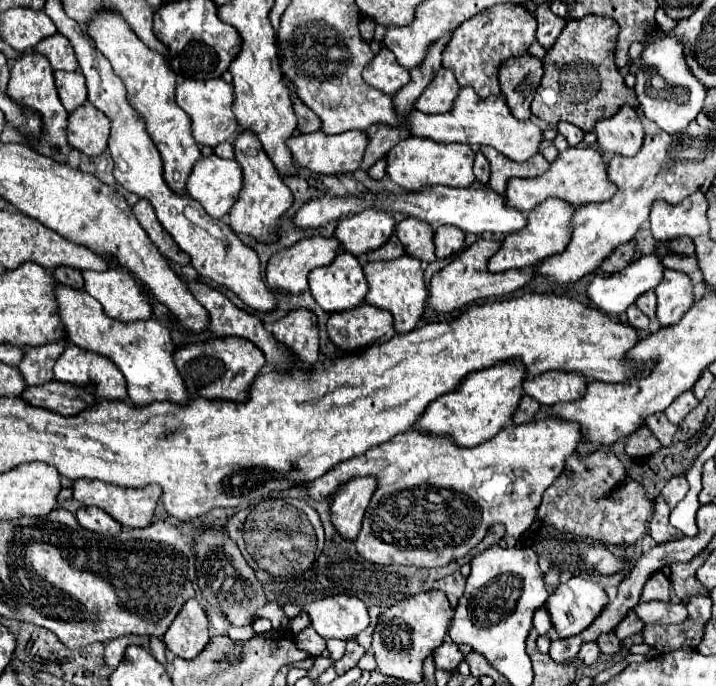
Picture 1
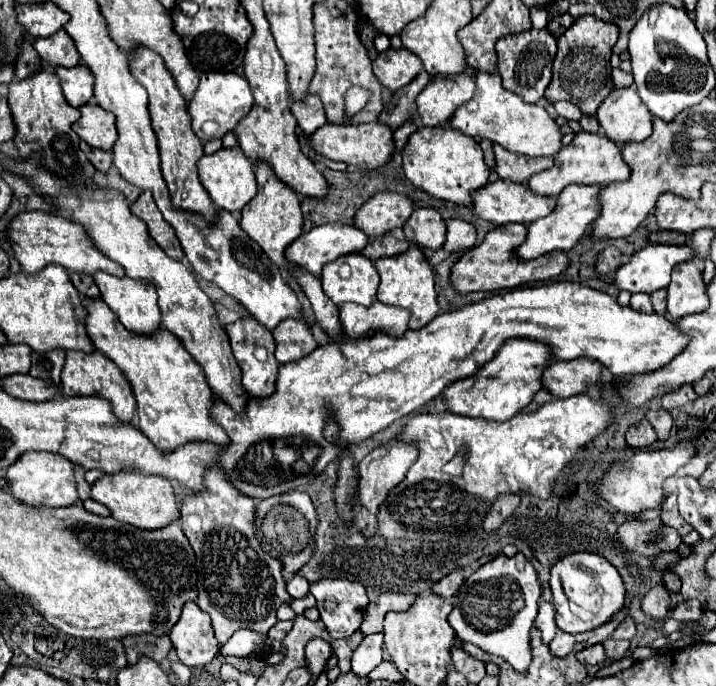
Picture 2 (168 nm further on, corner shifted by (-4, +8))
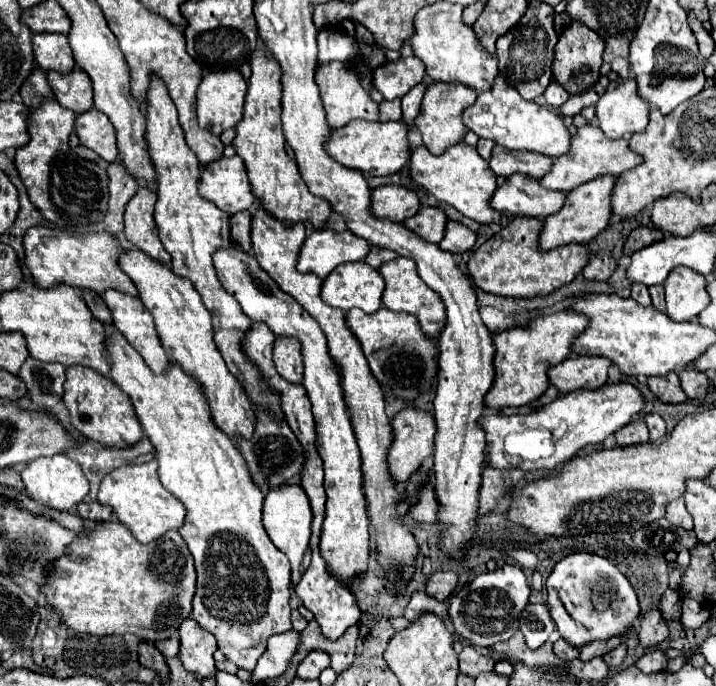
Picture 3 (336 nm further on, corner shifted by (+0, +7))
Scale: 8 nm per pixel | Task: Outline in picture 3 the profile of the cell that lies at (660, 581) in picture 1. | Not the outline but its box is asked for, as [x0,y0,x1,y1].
[639,609,669,647]

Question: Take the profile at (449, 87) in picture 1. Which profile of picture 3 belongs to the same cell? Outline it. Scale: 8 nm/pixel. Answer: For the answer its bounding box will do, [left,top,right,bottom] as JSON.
[415,81,477,155]

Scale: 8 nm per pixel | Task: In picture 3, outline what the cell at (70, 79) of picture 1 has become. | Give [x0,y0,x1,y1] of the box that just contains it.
[47,67,93,113]

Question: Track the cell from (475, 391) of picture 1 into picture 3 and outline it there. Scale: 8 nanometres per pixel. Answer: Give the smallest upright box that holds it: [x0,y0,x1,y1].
[485,309,589,409]

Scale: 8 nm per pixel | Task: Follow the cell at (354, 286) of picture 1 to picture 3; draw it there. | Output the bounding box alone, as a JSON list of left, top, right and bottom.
[321,261,385,313]

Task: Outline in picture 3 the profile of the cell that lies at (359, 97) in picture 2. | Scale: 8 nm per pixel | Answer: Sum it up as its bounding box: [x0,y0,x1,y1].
[315,59,379,129]

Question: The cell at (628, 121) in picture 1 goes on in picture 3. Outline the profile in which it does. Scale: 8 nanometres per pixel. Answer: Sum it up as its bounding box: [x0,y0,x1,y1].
[597,79,649,139]

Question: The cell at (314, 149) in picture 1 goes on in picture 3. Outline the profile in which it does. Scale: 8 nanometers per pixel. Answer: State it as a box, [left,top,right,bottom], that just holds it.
[325,121,411,175]

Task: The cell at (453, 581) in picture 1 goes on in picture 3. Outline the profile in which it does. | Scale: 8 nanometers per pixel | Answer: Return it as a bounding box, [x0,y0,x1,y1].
[427,571,459,601]

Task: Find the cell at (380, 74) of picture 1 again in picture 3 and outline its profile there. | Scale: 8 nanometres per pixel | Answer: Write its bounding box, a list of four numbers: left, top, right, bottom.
[373,57,425,99]

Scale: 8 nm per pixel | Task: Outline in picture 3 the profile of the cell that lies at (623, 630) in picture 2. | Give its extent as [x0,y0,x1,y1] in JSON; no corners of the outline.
[579,637,621,661]

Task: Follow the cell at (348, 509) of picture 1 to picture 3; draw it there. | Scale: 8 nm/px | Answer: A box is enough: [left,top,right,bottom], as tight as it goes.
[389,407,437,483]

